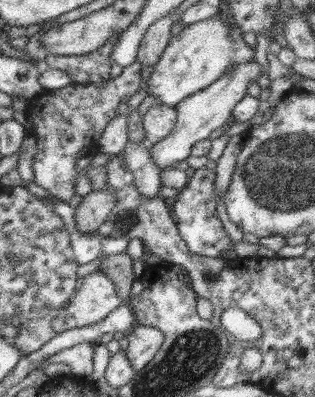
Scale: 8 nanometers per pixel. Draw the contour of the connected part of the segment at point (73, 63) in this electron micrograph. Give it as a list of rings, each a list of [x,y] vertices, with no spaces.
[[[120,32],[113,34],[100,48],[85,55],[48,55],[43,65],[69,74],[74,84],[103,88],[111,79],[112,51],[119,36]]]

